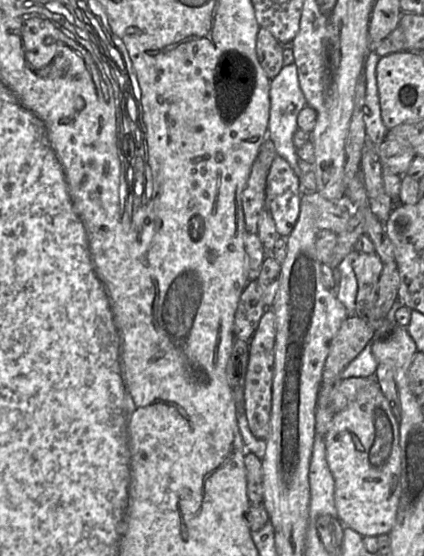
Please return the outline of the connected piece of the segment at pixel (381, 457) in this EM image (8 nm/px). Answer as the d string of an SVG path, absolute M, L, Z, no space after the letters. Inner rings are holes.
M373 378L345 409L336 413L324 438L326 459L335 481L335 506L338 519L362 537L389 534L393 529L401 496L401 448L399 419Z

